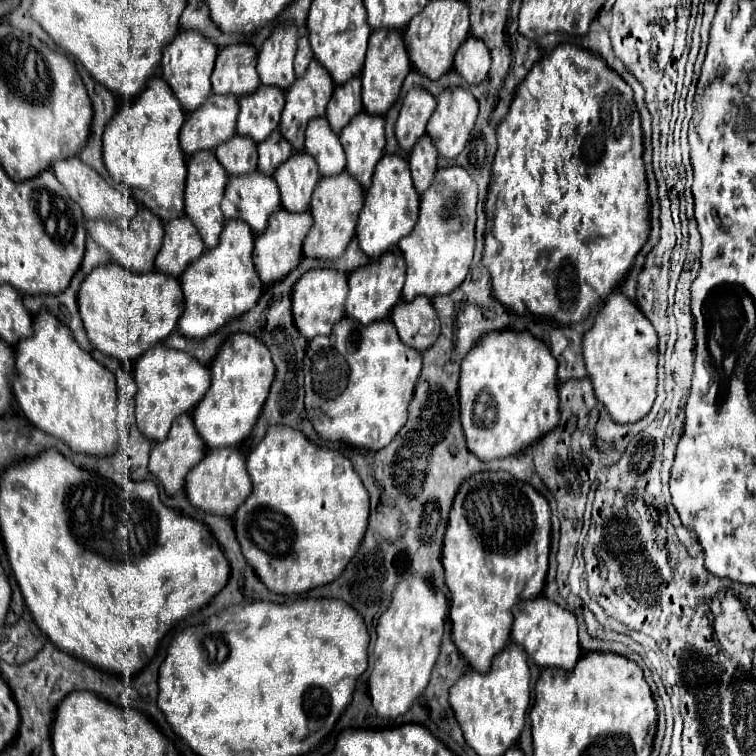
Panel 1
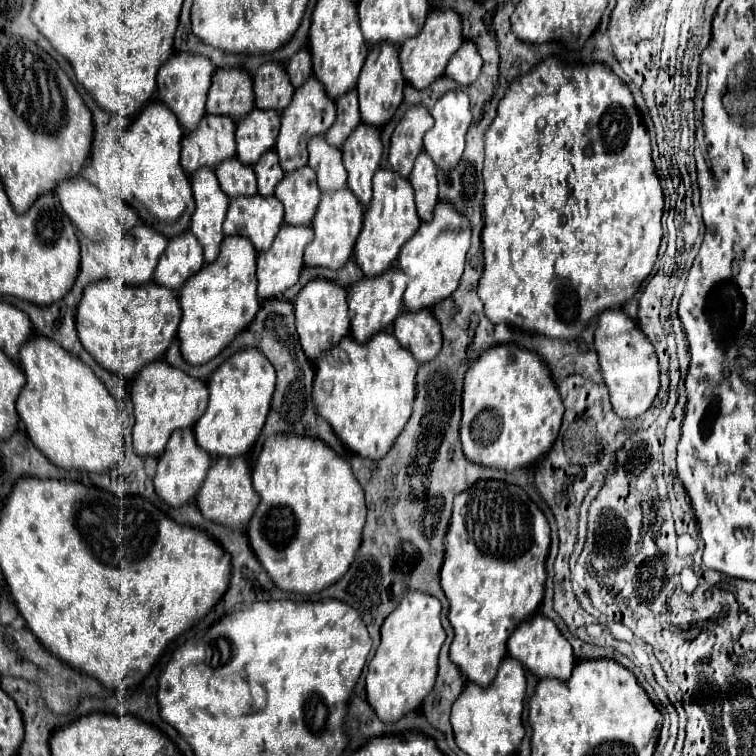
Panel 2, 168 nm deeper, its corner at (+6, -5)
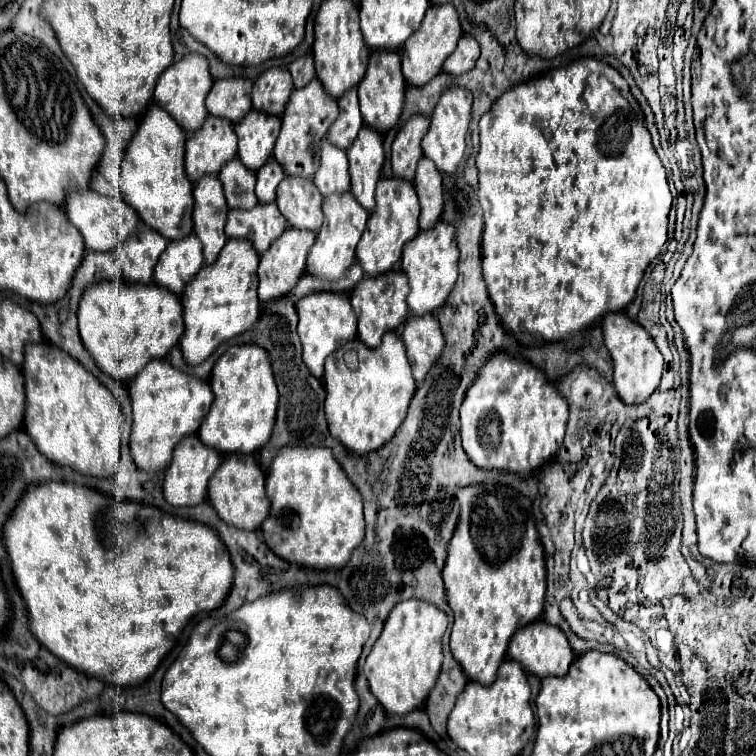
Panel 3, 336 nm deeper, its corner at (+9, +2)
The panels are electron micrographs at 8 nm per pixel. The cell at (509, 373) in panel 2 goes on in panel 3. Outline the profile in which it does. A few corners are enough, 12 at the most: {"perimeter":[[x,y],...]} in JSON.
{"perimeter":[[496,351],[460,407],[480,469],[528,475],[558,451],[568,403]]}

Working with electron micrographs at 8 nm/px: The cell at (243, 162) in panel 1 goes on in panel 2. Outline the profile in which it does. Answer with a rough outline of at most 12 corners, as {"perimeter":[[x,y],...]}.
{"perimeter":[[237,158],[215,174],[229,198],[257,194],[253,168]]}

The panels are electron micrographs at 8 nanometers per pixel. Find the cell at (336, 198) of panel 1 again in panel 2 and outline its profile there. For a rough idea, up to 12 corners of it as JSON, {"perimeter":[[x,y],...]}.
{"perimeter":[[349,188],[323,192],[305,266],[343,268],[365,208]]}

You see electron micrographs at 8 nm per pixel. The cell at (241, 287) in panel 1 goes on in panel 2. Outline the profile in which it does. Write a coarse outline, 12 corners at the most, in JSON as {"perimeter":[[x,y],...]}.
{"perimeter":[[225,236],[179,290],[181,354],[213,360],[255,318],[257,252]]}

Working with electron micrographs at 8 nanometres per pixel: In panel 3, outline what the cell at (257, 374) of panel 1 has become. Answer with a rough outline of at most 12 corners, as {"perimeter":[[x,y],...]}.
{"perimeter":[[266,351],[216,361],[198,429],[222,453],[270,439],[278,389]]}

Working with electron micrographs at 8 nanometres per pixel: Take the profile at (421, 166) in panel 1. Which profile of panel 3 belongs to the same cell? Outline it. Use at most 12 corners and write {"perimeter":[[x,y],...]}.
{"perimeter":[[428,157],[416,167],[420,229],[442,213],[442,173]]}

